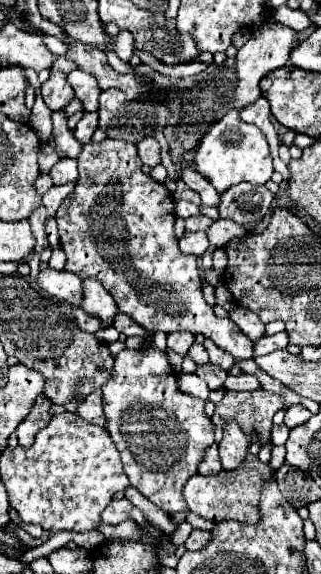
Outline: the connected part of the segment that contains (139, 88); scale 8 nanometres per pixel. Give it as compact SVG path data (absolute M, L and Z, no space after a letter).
M268 21L260 29L250 31L250 39L246 41L244 47L238 49L238 55L232 59L234 71L218 71L218 65L210 63L206 71L202 71L194 77L182 77L182 79L166 77L166 75L154 71L152 67L148 67L144 63L140 63L136 69L130 69L128 73L116 73L108 65L104 51L90 49L84 43L76 43L76 41L68 43L68 55L66 57L76 61L82 71L94 75L98 79L98 87L102 91L114 87L114 89L120 89L122 93L126 93L128 99L150 97L150 93L154 97L158 97L158 95L162 97L162 101L172 111L168 125L166 125L166 131L164 131L164 137L166 137L168 149L170 149L170 159L172 159L174 169L178 173L178 189L174 193L174 199L186 199L186 201L192 201L194 205L200 205L198 193L194 193L190 187L186 187L182 183L182 167L186 165L184 155L192 153L194 147L198 147L198 139L202 139L202 135L210 129L208 125L222 119L222 115L226 115L226 111L230 111L230 109L242 111L246 105L254 103L262 95L260 85L258 85L260 79L264 75L268 75L270 71L288 65L294 37L296 37L294 29L284 27L276 21Z

